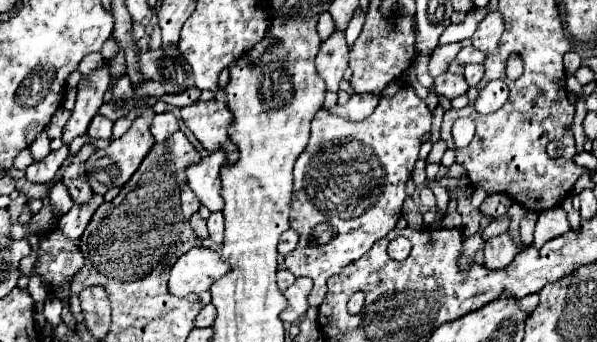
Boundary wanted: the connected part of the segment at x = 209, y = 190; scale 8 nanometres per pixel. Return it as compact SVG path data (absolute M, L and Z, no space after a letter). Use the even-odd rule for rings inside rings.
M218 150L216 154L202 158L200 164L186 168L188 186L210 212L220 212L224 208L224 200L220 196L220 168L224 164L226 156L222 150Z

